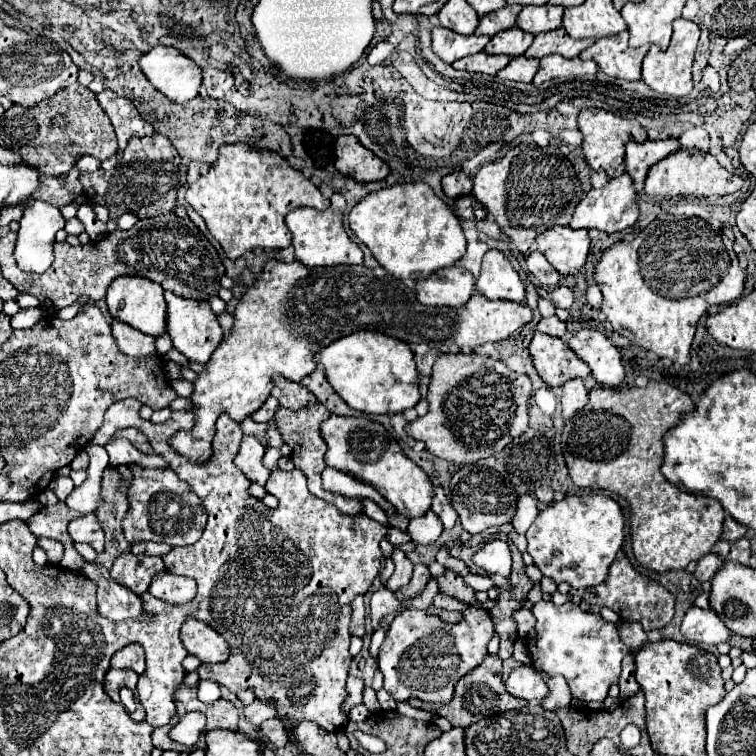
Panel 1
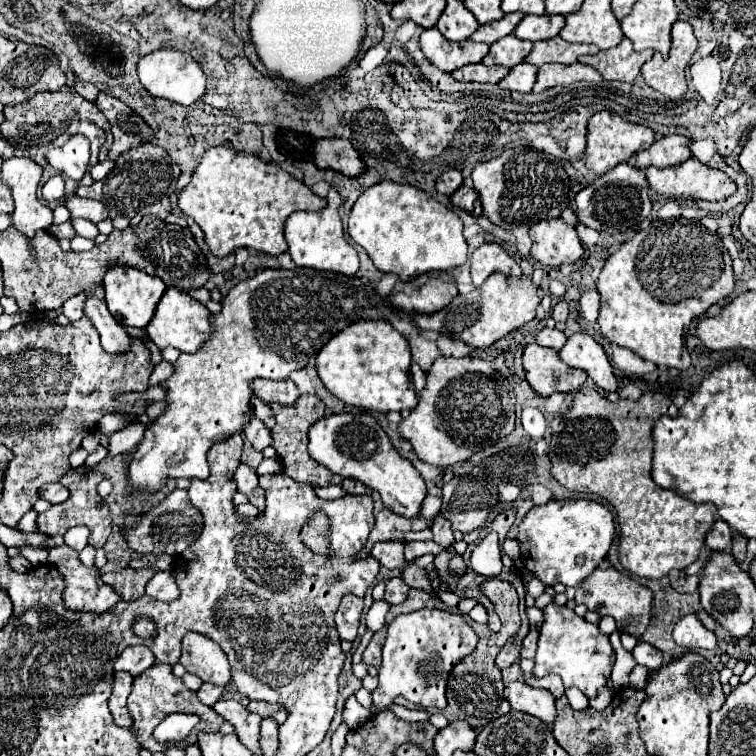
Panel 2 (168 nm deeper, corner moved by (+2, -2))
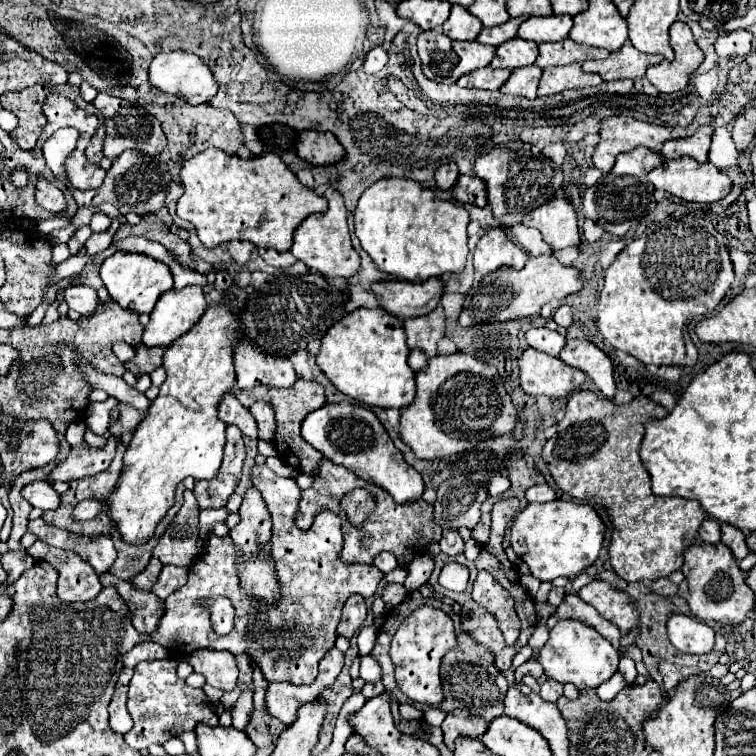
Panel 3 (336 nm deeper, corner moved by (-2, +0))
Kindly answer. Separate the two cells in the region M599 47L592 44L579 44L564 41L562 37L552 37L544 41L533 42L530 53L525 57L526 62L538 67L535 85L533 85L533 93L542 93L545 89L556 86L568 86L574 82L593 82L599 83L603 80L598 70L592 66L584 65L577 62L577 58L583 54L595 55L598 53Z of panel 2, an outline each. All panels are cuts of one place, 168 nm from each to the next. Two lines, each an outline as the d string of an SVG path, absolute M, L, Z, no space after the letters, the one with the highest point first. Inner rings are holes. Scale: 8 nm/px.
M557 36L552 37L552 39L533 42L532 49L525 60L538 68L548 63L572 65L572 63L577 63L579 56L583 54L595 55L598 50L597 45L570 43Z
M548 63L539 67L533 93L542 93L545 89L556 86L568 86L574 82L599 83L603 80L598 70L582 63L562 65L561 63Z

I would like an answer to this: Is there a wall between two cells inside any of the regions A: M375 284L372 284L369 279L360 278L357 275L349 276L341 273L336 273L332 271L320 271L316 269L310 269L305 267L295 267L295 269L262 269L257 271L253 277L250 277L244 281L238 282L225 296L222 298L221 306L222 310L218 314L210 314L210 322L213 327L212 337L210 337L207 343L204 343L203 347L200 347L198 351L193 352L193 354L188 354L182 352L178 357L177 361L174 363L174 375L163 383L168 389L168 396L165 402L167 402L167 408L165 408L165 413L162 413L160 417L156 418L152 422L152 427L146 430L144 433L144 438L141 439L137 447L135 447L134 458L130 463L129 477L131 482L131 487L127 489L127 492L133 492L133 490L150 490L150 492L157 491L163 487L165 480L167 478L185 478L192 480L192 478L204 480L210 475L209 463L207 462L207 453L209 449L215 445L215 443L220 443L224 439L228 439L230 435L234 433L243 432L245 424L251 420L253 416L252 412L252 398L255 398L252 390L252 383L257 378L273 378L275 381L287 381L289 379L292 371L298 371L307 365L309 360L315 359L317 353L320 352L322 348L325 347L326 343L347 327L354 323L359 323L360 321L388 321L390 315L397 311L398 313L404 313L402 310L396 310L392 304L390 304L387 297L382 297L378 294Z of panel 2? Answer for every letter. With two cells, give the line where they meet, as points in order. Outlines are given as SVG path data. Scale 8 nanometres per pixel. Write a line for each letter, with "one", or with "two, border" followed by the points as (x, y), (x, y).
A: one

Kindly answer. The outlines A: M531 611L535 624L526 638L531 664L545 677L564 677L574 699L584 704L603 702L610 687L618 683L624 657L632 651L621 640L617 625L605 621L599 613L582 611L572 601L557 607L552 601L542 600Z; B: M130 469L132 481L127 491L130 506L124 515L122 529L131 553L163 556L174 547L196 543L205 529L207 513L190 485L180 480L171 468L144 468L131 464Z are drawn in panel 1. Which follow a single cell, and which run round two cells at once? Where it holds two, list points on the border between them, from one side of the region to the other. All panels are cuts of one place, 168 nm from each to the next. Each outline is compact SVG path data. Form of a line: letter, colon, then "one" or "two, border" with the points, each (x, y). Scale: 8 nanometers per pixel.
A: one
B: two, border (130, 545), (138, 541), (161, 541), (173, 547)

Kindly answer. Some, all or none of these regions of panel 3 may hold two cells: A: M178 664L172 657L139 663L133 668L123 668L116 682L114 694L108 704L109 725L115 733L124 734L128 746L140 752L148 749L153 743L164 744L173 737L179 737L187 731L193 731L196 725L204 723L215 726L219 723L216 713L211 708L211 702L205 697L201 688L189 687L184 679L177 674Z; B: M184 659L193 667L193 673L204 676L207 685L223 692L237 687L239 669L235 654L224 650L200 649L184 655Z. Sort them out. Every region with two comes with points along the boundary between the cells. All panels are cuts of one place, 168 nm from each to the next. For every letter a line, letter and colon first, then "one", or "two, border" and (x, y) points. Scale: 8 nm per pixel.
A: two, border (133, 668), (126, 696), (127, 712), (131, 717), (132, 725), (124, 734)
B: one

